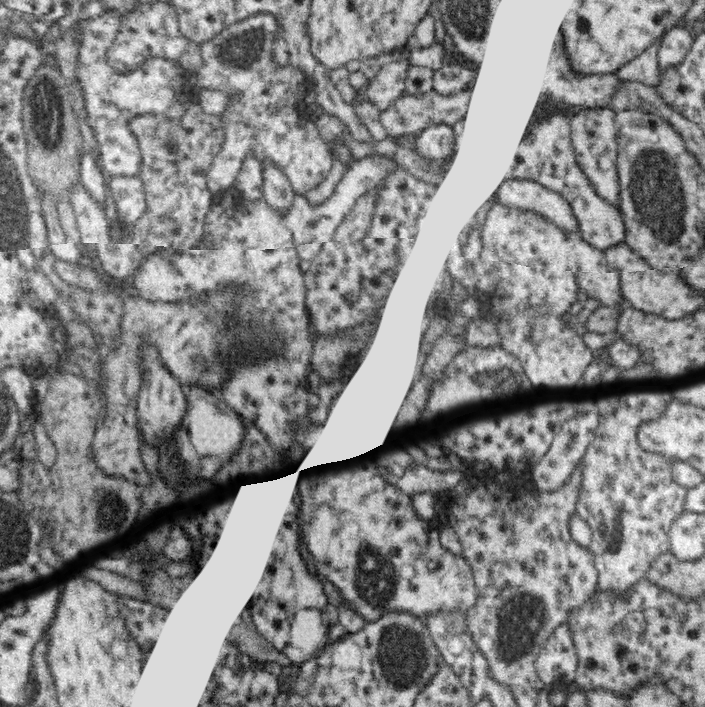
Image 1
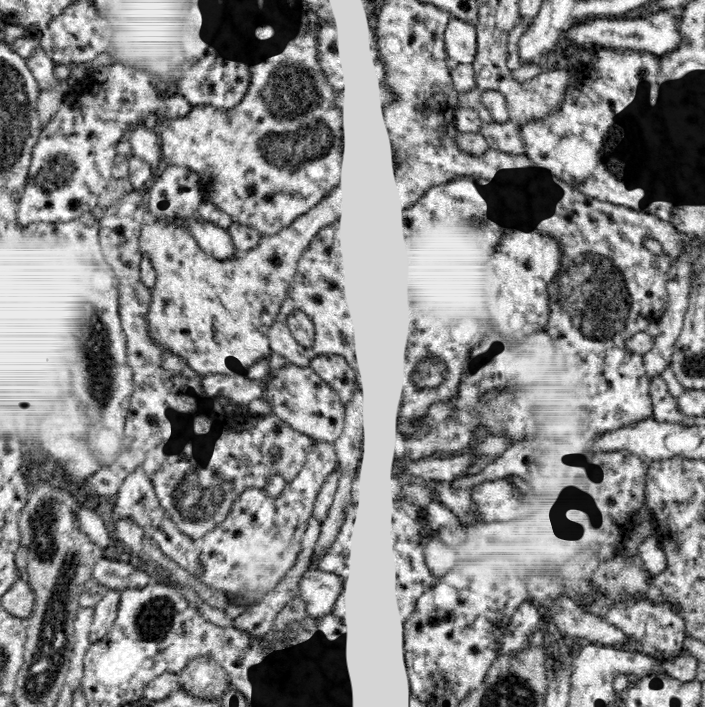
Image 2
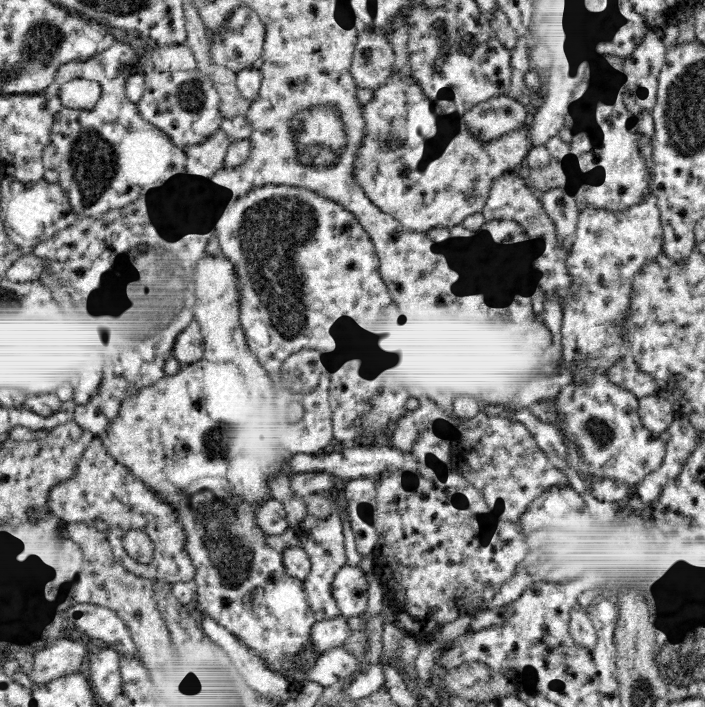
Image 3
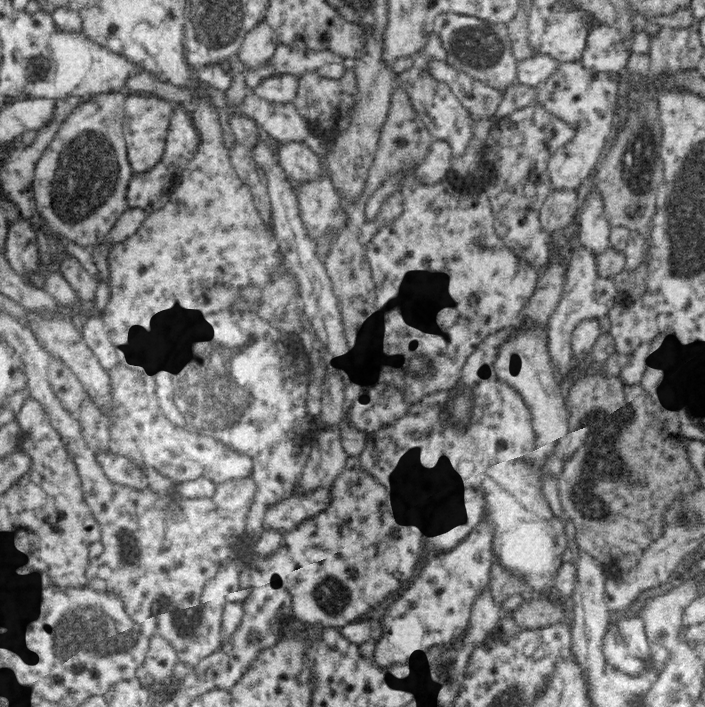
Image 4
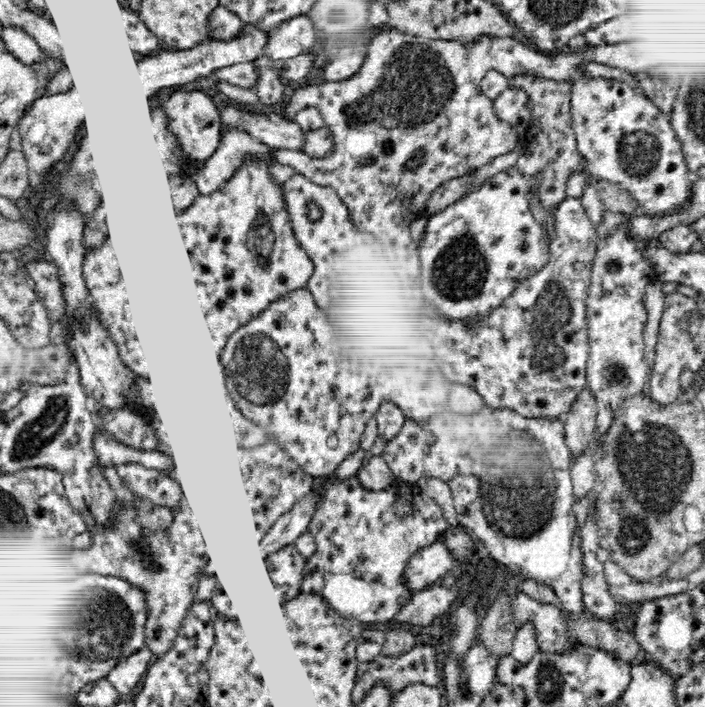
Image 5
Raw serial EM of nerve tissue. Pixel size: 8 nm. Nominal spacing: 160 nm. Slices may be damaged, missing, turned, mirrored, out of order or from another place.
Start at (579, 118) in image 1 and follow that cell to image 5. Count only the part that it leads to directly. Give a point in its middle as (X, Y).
(193, 116)

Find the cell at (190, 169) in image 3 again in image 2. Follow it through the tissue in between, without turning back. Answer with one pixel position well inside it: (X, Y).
(507, 139)

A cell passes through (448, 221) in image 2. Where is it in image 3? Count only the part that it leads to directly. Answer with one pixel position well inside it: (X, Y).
(308, 278)

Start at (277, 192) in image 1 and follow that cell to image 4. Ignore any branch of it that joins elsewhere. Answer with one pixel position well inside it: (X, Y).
(438, 165)

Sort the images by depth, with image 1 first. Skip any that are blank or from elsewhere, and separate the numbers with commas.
1, 4, 5, 2, 3

